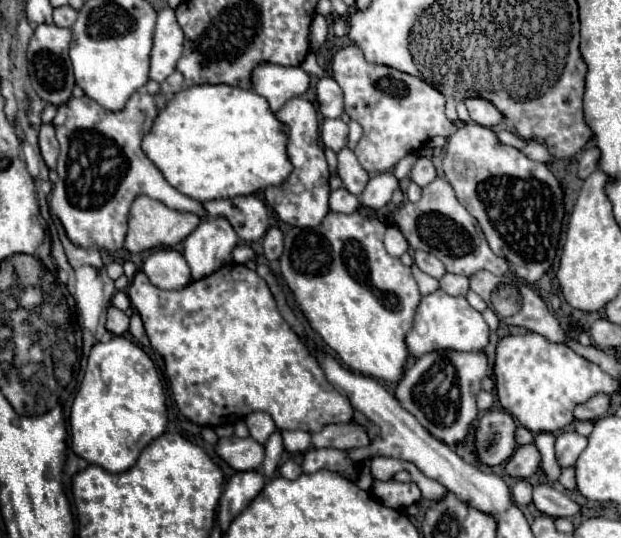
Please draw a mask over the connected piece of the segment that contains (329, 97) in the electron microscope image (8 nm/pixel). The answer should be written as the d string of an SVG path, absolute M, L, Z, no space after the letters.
M331 76L319 80L317 100L319 100L319 112L325 118L339 118L343 114L343 92Z

